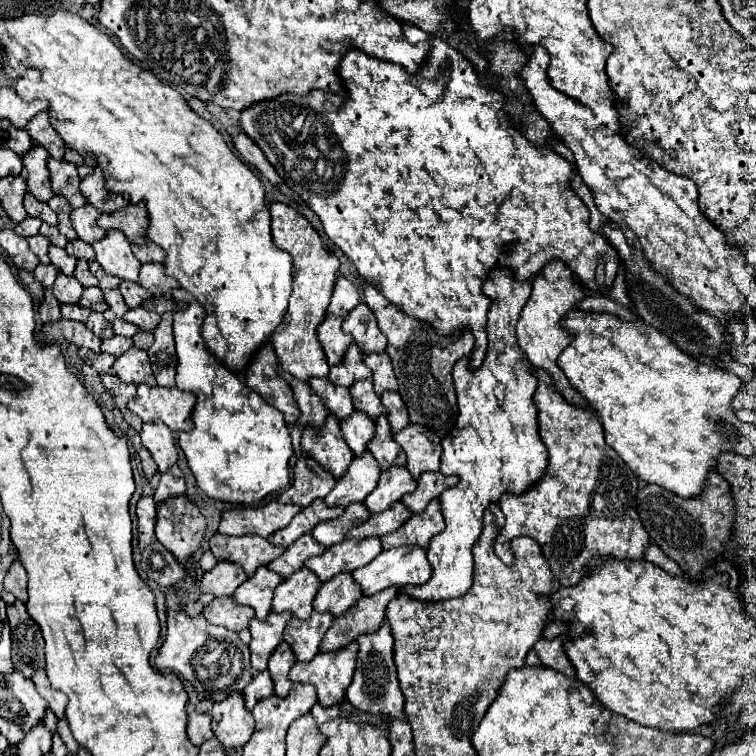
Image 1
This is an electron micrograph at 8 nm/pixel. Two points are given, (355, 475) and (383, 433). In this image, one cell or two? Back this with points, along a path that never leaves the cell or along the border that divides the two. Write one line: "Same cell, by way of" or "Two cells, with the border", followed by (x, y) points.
Two cells, with the border (367, 449), (371, 452), (371, 455), (374, 455), (374, 458), (378, 461), (379, 467), (383, 471)

